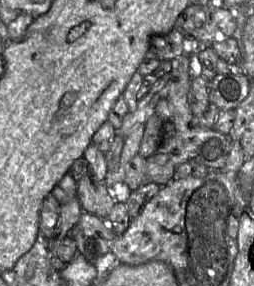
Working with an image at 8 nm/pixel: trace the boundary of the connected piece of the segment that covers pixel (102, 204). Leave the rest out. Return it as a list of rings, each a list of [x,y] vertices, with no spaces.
[[[88,172],[77,183],[77,195],[82,210],[106,219],[116,202],[116,195],[110,195],[104,181],[97,181]]]

